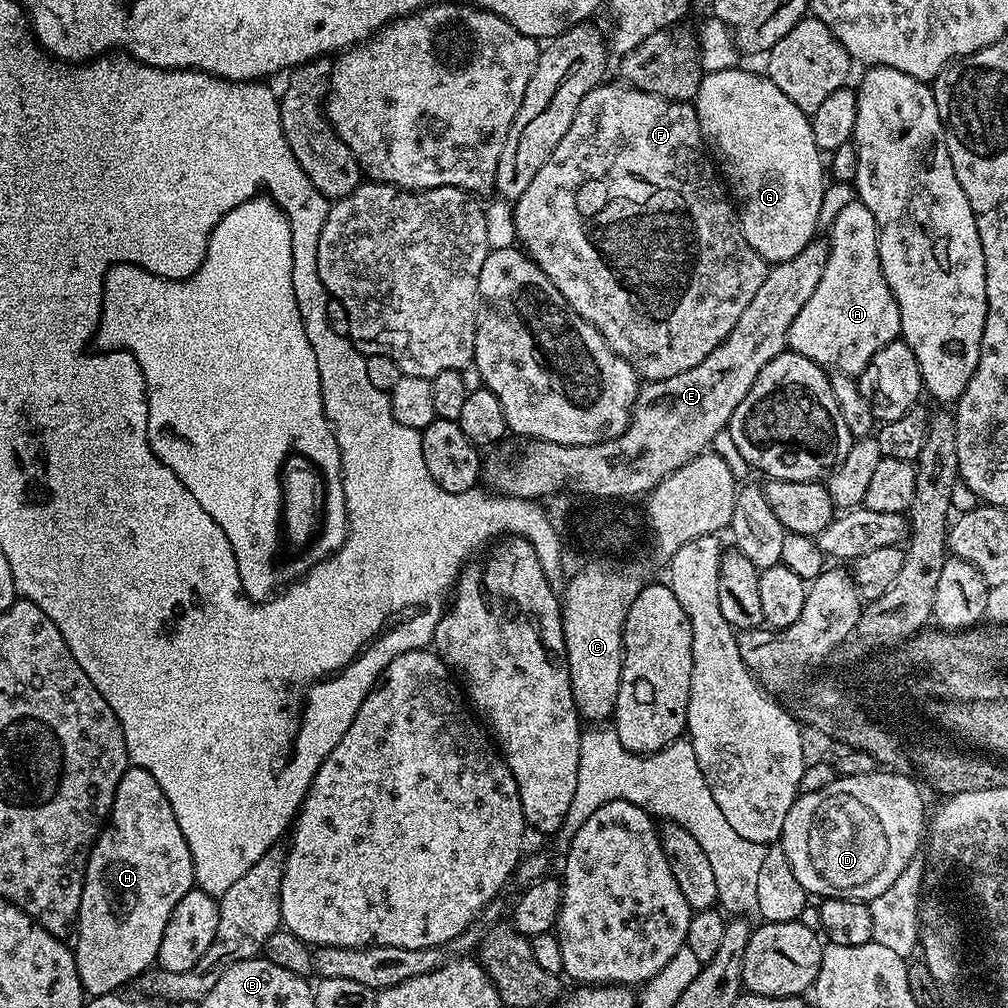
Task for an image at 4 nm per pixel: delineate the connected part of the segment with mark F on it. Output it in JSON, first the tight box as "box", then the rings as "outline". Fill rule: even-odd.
{"box":[514,82,770,382],"outline":[[[601,82],[597,88],[590,90],[590,94],[586,94],[586,98],[582,98],[582,106],[578,106],[578,114],[574,114],[570,130],[566,130],[562,142],[558,142],[554,154],[546,158],[546,166],[534,174],[522,198],[514,201],[516,239],[526,249],[533,263],[549,276],[554,286],[558,286],[558,294],[566,298],[569,306],[586,323],[593,324],[600,331],[610,350],[621,356],[635,370],[637,377],[648,382],[665,380],[674,378],[674,374],[682,374],[682,370],[698,366],[706,354],[713,352],[728,337],[730,330],[734,330],[734,322],[742,318],[742,310],[746,310],[754,294],[758,294],[770,265],[757,254],[754,246],[750,246],[750,242],[746,242],[742,234],[733,201],[718,175],[713,157],[706,151],[706,141],[700,133],[695,107],[691,103],[667,100],[620,82],[608,83]]]}

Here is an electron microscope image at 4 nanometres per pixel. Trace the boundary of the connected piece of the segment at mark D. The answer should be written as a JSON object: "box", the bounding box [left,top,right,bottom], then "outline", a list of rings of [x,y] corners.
{"box":[778,770,926,902],"outline":[[[891,770],[853,776],[837,775],[836,780],[830,782],[830,786],[822,786],[822,790],[799,793],[783,823],[778,844],[784,849],[790,870],[794,870],[794,878],[802,882],[805,892],[816,898],[869,902],[897,881],[898,874],[921,851],[926,836],[926,812],[924,816],[921,785],[916,785],[910,777]]]}

